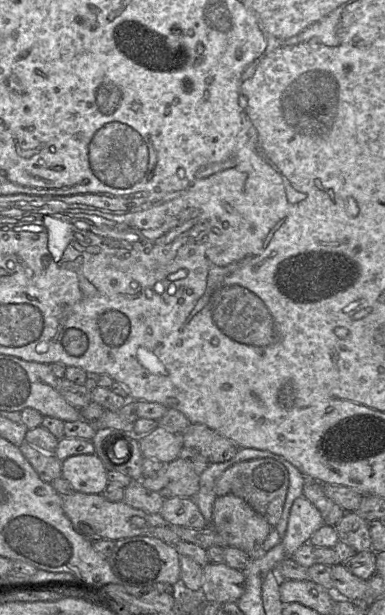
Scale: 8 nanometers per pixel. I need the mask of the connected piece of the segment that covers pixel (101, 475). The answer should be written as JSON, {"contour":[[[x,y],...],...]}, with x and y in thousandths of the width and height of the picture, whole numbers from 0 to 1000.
{"contour":[[[247,737],[190,740],[161,750],[161,776],[197,800],[262,803],[283,785],[278,767]]]}

